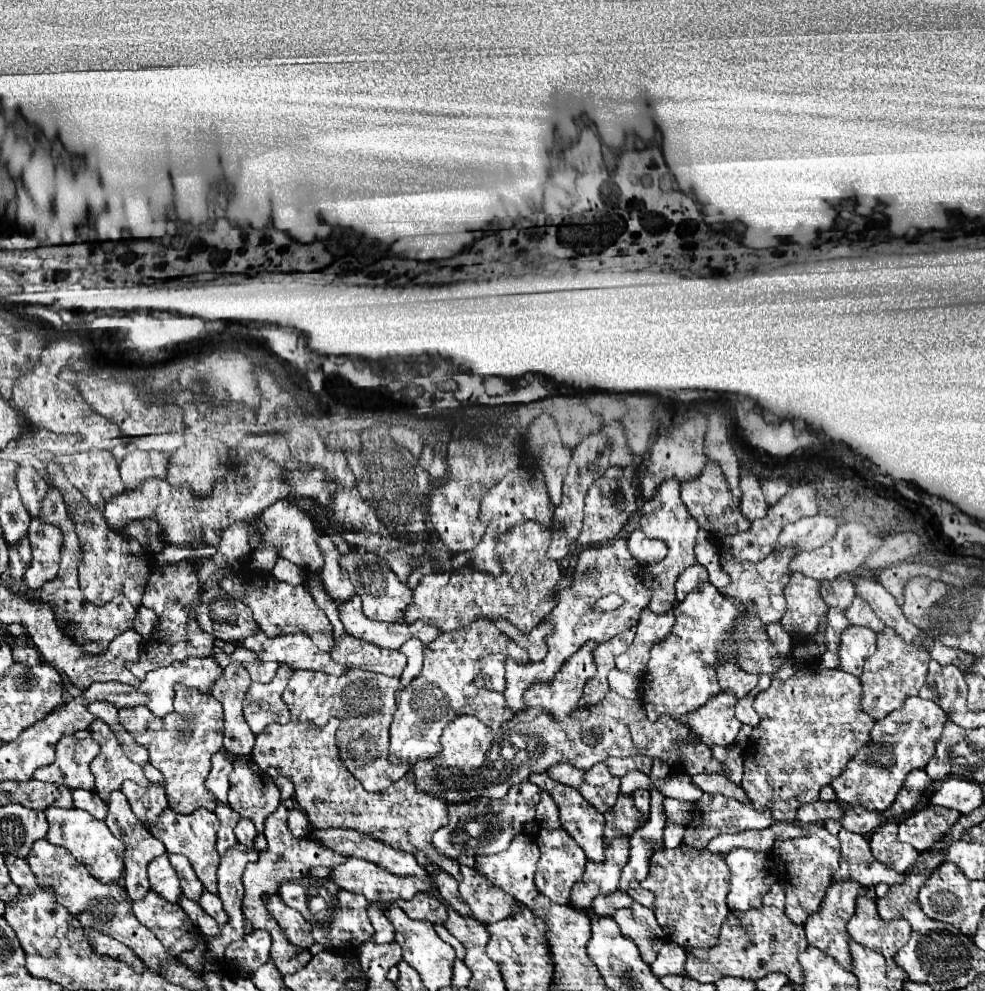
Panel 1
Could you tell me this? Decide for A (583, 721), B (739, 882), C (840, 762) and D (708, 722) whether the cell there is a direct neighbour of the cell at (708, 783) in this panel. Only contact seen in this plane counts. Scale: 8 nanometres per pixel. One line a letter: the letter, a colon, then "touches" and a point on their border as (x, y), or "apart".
A: touches (707, 773)
B: apart
C: touches (745, 792)
D: apart

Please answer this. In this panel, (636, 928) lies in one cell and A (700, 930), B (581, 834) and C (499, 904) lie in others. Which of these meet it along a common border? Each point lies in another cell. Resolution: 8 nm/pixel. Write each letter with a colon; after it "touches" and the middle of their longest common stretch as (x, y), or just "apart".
A: touches (659, 924)
B: apart
C: apart

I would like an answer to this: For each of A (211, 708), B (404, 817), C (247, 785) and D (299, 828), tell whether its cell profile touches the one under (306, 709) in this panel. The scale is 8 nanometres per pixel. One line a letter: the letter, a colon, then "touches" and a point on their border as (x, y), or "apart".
A: apart
B: touches (340, 755)
C: apart
D: apart

